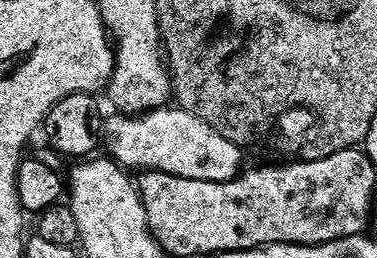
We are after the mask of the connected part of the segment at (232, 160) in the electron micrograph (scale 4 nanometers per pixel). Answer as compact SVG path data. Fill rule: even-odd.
M167 105L144 115L114 113L111 116L104 123L104 143L110 146L109 158L123 169L134 173L159 171L192 181L213 183L231 183L244 170L243 148L239 144L216 133L212 125L177 106Z

